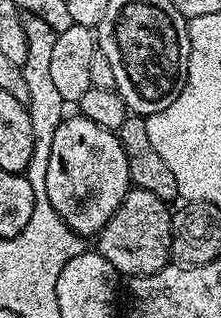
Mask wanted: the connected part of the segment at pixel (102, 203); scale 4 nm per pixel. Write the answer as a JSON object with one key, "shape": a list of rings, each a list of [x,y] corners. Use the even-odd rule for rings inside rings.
{"shape":[[[80,116],[62,120],[55,128],[51,160],[47,160],[47,200],[61,219],[79,235],[96,236],[130,189],[127,156],[123,156],[120,137]]]}

